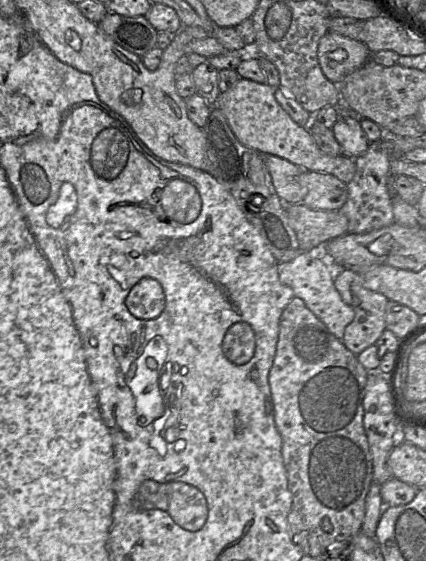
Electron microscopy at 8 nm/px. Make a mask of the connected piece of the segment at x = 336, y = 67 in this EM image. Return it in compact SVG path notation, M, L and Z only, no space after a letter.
M328 31L319 41L317 56L325 77L340 84L348 75L362 67L371 53L363 42Z

